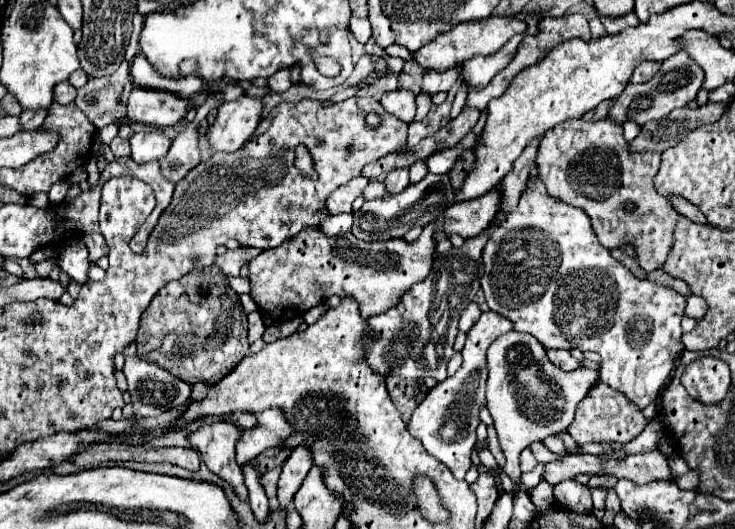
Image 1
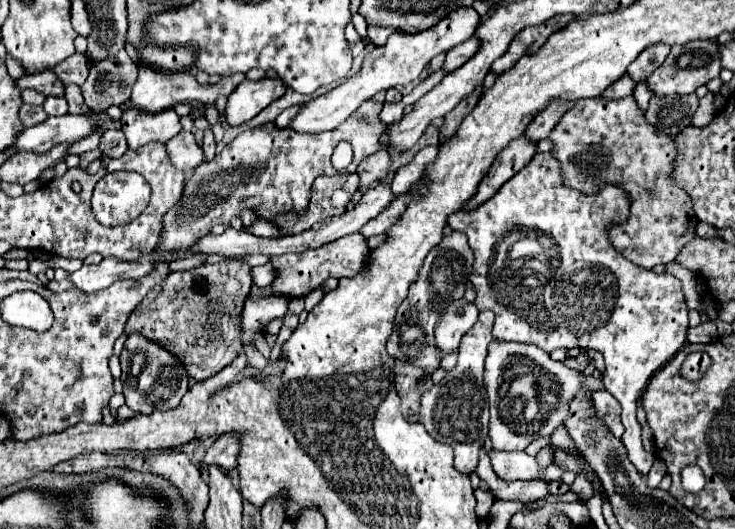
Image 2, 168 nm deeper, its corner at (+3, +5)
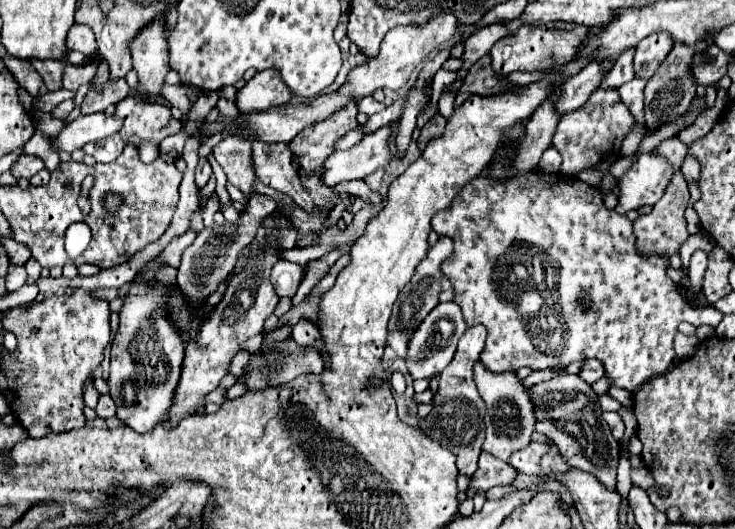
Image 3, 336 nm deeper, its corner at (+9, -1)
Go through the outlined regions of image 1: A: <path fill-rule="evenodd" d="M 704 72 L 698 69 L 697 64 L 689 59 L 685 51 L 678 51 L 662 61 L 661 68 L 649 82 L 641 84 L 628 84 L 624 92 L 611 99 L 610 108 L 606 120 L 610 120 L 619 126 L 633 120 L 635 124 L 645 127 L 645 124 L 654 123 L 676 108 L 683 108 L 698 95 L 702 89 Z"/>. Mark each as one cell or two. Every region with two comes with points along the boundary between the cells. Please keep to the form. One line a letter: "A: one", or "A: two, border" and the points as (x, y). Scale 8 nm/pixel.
A: one

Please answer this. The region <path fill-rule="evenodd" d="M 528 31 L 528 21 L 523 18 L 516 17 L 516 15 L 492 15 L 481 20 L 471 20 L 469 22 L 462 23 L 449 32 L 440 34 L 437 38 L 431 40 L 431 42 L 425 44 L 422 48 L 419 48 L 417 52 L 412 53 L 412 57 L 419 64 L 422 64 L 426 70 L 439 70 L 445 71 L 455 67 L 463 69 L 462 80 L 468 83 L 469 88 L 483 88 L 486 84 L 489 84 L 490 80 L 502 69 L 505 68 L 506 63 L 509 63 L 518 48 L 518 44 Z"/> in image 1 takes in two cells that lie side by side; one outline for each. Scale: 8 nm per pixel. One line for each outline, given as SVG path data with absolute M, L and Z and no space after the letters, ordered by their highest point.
M492 15L481 20L471 20L462 23L449 32L440 34L431 42L412 53L412 57L426 70L445 71L455 67L464 67L470 59L477 56L496 55L515 35L525 35L528 31L528 21L516 15Z
M515 35L501 51L496 52L496 55L470 59L462 67L462 80L468 83L469 88L483 88L489 84L490 80L505 68L506 63L510 62L522 37L522 35Z

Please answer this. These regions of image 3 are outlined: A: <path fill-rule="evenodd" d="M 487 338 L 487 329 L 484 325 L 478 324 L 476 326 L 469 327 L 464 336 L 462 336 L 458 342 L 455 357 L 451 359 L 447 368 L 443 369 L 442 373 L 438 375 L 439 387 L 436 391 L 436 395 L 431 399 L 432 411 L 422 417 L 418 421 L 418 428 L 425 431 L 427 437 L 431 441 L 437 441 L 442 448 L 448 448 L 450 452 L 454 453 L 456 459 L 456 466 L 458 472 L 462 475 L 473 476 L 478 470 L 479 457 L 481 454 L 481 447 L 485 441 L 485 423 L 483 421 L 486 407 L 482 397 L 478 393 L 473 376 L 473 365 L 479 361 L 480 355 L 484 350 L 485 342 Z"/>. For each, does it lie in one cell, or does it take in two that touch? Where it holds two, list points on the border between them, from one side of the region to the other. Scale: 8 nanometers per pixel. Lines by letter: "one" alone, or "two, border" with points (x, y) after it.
A: one

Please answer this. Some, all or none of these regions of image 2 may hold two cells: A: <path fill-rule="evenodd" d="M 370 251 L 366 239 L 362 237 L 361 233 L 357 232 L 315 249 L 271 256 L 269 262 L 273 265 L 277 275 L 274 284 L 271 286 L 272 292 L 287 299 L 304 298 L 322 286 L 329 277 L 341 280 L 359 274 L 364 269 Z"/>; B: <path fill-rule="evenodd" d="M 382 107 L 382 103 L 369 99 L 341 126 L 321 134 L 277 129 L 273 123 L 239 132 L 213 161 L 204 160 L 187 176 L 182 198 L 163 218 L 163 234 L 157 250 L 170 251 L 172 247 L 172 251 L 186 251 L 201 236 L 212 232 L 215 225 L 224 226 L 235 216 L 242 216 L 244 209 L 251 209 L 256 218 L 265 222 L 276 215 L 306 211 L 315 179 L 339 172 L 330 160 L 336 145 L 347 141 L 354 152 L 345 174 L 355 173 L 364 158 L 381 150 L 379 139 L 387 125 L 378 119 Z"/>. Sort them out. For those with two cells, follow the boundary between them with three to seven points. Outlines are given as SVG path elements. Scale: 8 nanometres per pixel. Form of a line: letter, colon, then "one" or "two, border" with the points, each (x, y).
A: one
B: one

